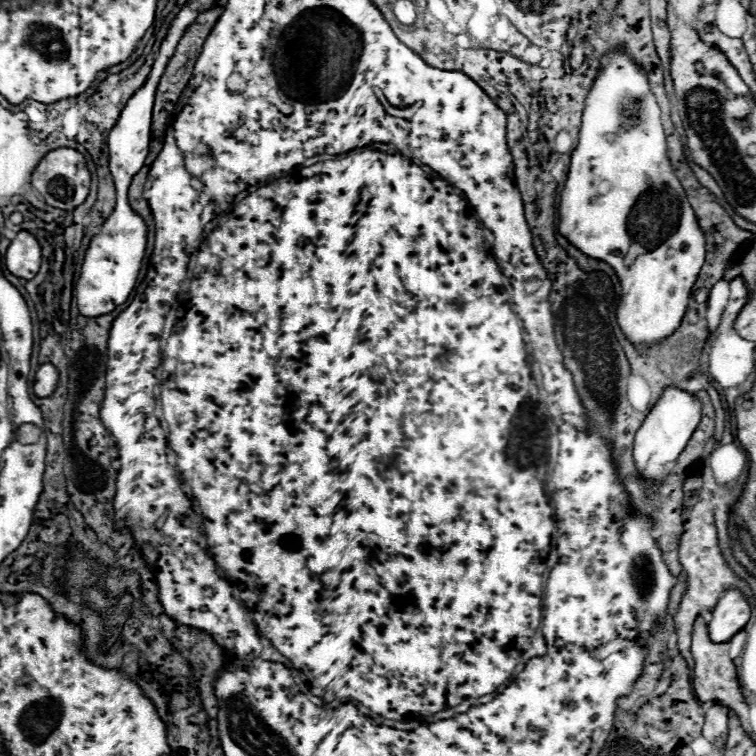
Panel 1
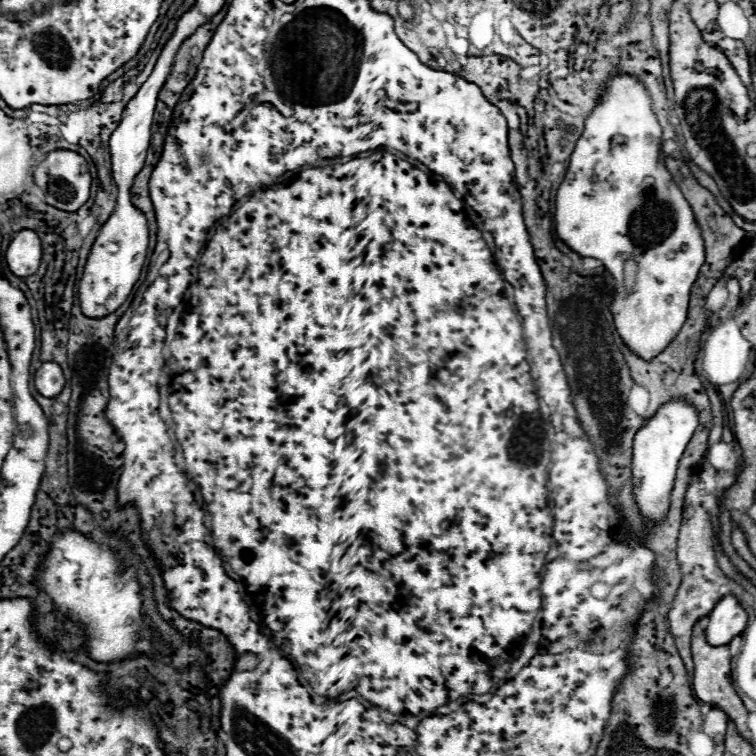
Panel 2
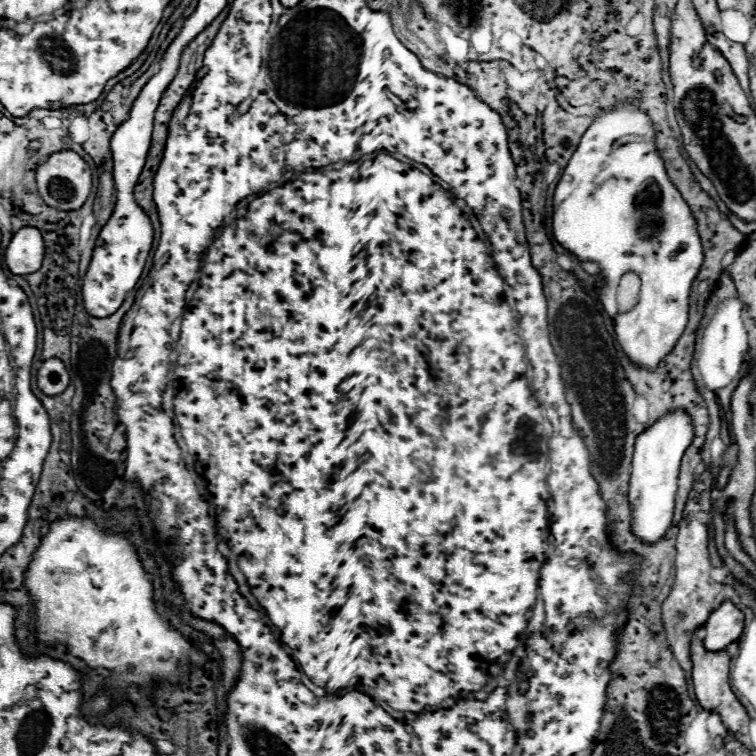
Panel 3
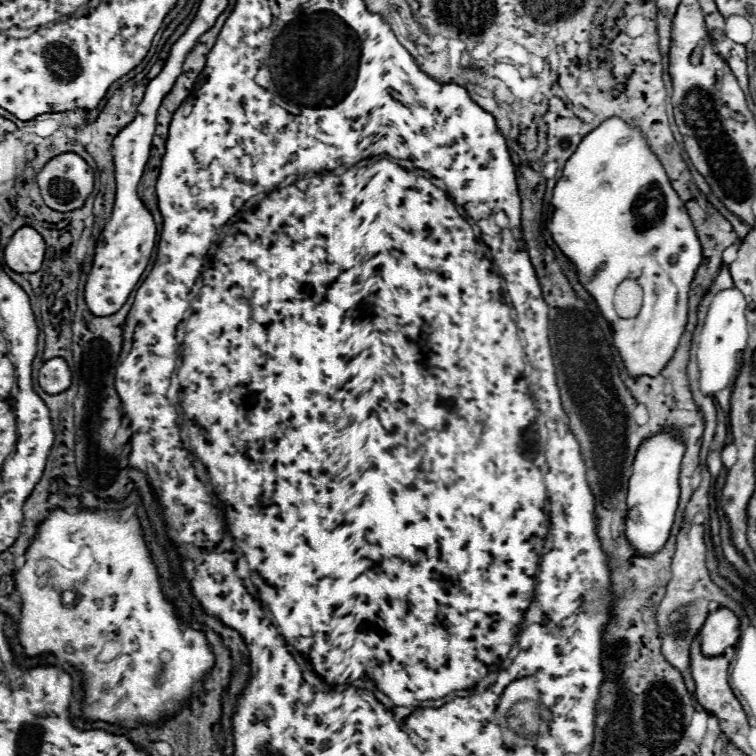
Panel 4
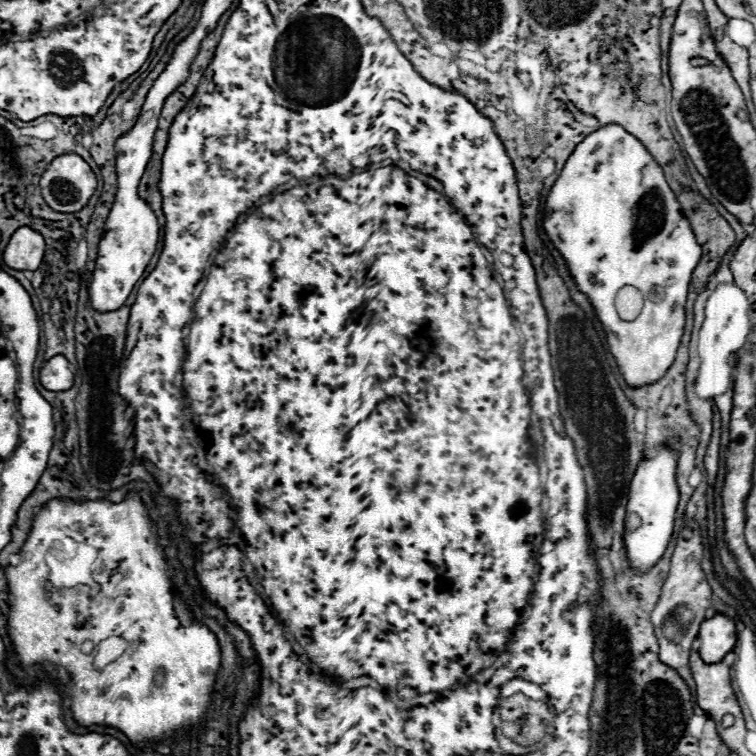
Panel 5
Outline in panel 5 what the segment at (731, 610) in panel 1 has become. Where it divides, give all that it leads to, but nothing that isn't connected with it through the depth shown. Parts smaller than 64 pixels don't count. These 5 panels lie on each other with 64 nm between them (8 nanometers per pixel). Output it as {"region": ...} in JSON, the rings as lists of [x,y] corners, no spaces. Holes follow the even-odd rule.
{"region":[[[716,614],[700,626],[700,656],[706,664],[720,662],[736,644],[736,626],[728,616]]]}

